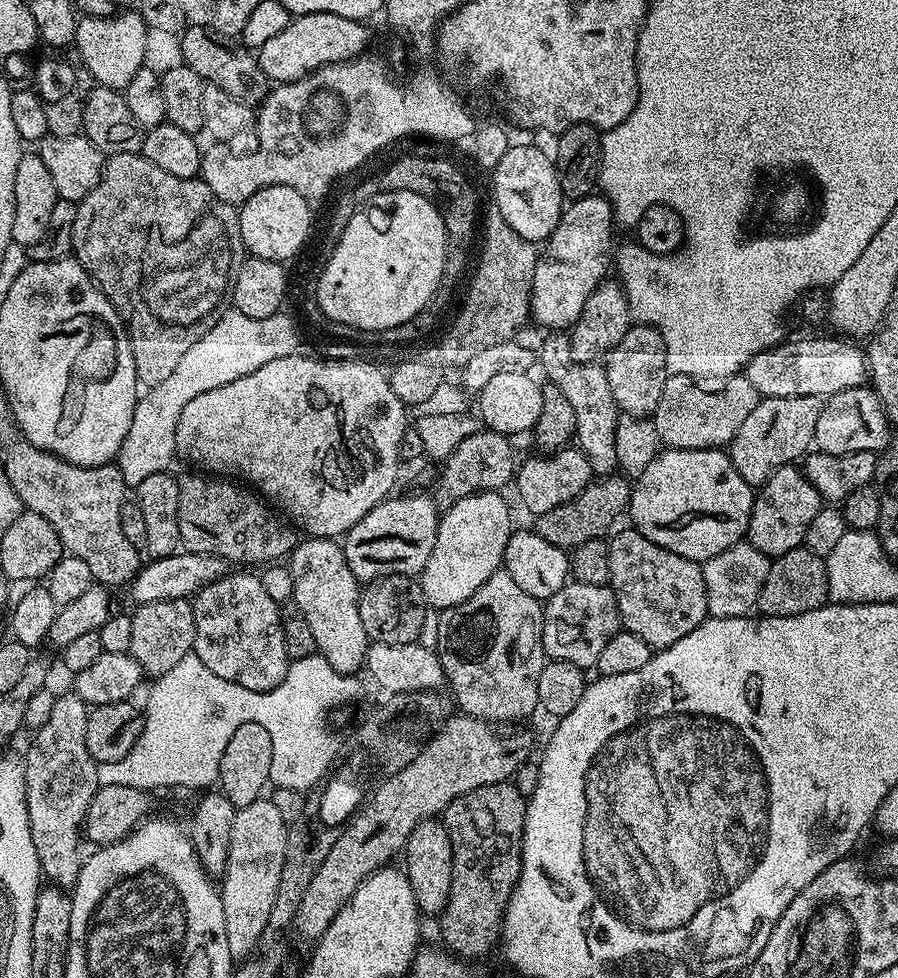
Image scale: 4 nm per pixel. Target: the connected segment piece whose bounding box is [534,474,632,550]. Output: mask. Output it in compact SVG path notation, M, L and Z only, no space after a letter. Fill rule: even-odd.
M623 475L602 476L593 479L592 483L586 485L570 502L554 506L554 510L546 510L546 514L535 517L534 531L554 546L575 550L586 542L607 537L613 531L612 523L628 512L628 503L631 501L632 484Z

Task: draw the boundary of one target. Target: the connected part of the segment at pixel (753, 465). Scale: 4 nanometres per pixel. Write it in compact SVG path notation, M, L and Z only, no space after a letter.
M795 396L794 398L761 398L758 406L750 410L750 415L738 434L734 434L731 444L727 445L728 457L734 462L734 470L746 478L746 482L759 486L787 464L796 464L813 447L814 426L818 426L818 414L822 414L824 400L818 396Z

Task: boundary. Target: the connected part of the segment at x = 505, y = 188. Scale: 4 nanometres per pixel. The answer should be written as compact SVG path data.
M513 143L506 150L502 162L491 169L490 175L492 197L506 223L517 234L522 234L522 238L533 242L547 240L554 226L558 226L560 214L566 207L553 157L532 144Z

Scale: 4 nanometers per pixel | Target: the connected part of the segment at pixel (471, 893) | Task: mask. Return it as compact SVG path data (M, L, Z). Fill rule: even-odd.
M512 782L495 784L494 786L482 786L470 794L462 794L462 798L454 798L454 802L450 802L450 806L444 808L442 813L442 823L448 827L450 842L452 843L452 885L450 886L448 905L444 908L444 911L440 913L438 923L440 923L440 936L444 939L445 945L443 944L443 947L447 949L449 953L473 962L472 960L478 959L479 956L486 955L495 944L497 947L498 941L502 936L504 911L512 897L512 891L516 885L516 879L520 877L520 843L522 842L522 834L524 833L527 809L526 797L517 790L515 783Z

